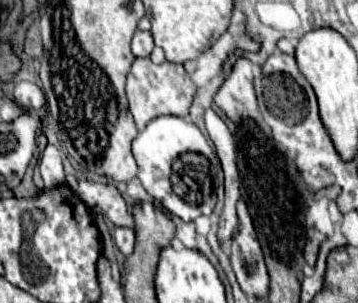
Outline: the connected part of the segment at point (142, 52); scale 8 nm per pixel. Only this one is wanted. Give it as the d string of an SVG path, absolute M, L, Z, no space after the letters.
M136 31L132 37L132 53L134 57L148 57L154 49L154 41L150 31Z

